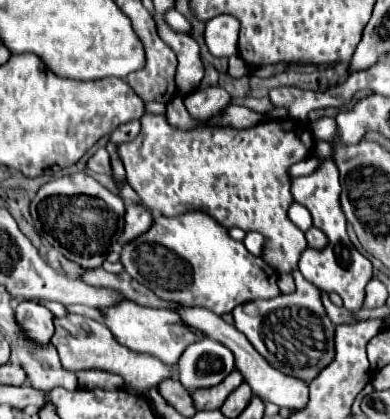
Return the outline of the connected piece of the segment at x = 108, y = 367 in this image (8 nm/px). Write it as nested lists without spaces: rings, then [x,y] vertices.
[[[66,315],[66,317],[56,317],[54,327],[56,327],[56,333],[52,337],[52,345],[56,347],[62,365],[70,371],[80,371],[80,369],[110,371],[110,373],[122,375],[126,381],[126,387],[138,389],[138,393],[144,393],[148,387],[158,387],[162,379],[168,379],[174,375],[174,367],[164,365],[156,357],[136,353],[120,345],[114,339],[114,335],[108,331],[108,327],[100,321],[86,319],[82,315]]]

